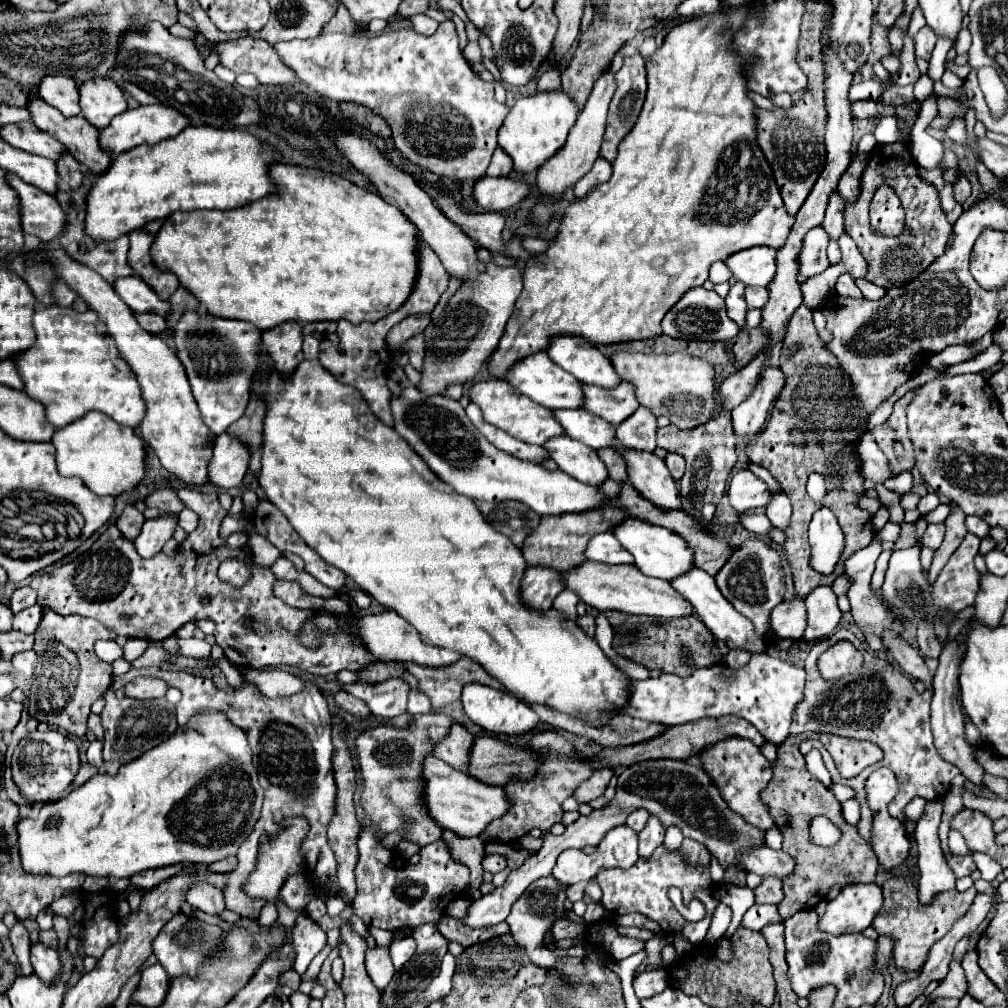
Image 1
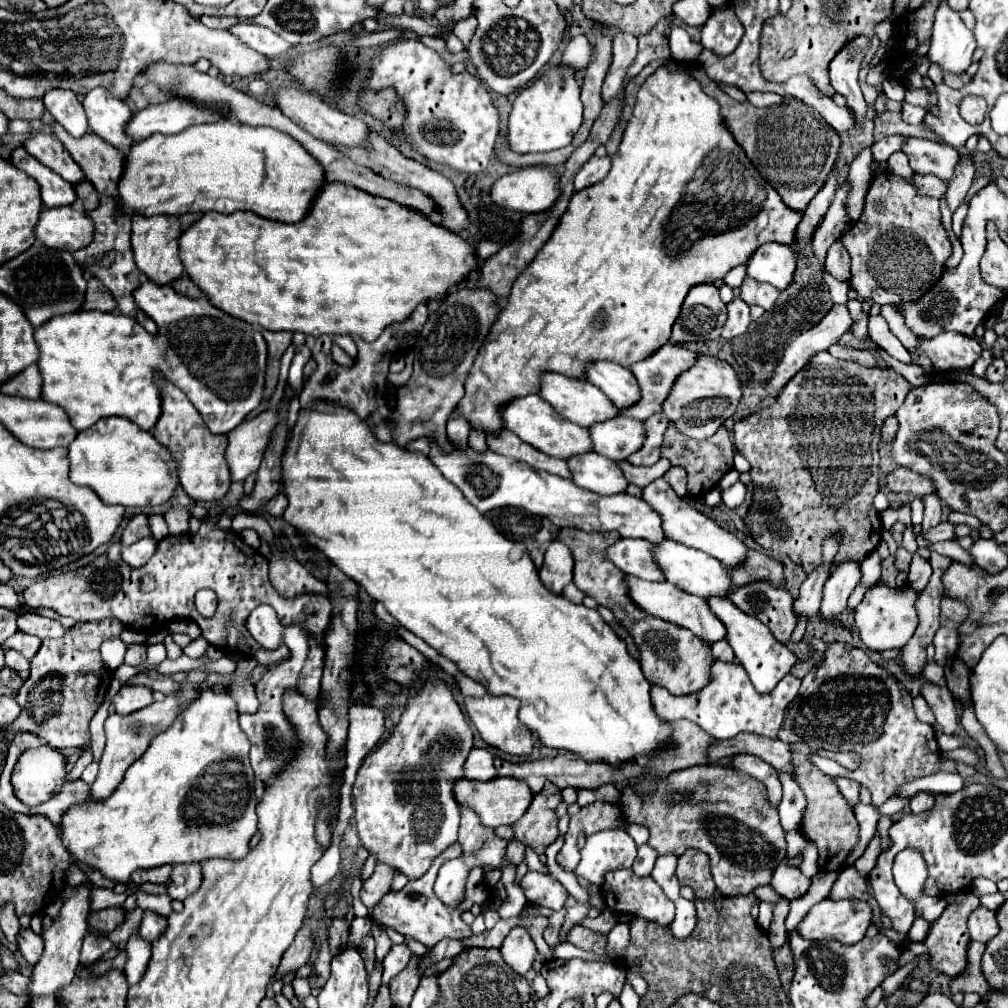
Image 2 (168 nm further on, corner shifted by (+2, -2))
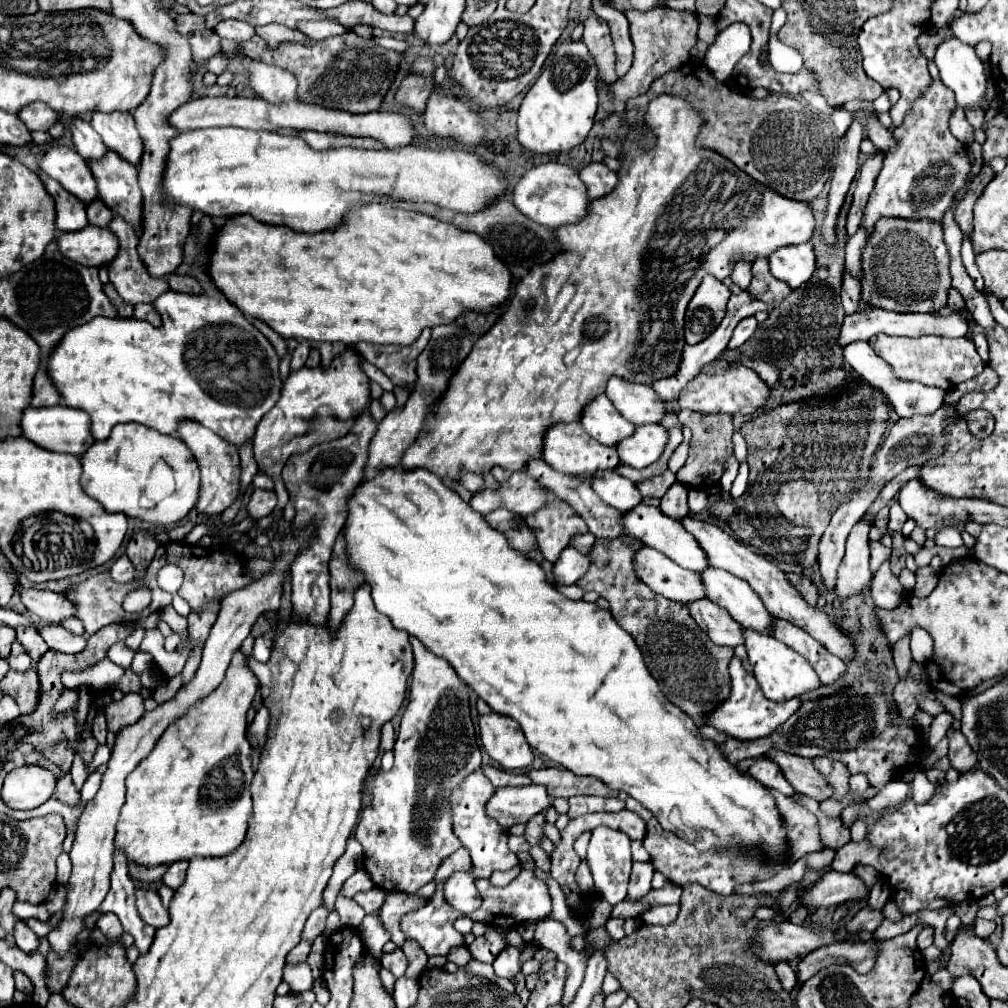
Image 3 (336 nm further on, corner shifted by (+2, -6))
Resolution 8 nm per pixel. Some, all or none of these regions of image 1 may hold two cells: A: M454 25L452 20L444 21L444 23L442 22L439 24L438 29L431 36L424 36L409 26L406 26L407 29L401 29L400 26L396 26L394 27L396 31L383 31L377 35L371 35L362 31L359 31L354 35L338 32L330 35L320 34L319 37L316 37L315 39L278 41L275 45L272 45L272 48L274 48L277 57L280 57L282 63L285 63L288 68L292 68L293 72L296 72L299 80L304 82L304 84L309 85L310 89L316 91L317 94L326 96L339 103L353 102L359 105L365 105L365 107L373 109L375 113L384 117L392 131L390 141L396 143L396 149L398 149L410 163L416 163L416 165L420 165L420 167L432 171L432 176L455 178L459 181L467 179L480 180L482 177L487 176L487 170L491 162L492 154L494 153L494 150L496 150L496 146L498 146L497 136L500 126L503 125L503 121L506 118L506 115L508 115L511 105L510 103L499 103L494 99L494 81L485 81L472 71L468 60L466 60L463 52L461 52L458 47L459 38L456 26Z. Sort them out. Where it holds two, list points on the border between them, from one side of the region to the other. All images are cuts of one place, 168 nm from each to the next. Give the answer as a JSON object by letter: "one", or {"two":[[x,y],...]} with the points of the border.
{"A":"one"}

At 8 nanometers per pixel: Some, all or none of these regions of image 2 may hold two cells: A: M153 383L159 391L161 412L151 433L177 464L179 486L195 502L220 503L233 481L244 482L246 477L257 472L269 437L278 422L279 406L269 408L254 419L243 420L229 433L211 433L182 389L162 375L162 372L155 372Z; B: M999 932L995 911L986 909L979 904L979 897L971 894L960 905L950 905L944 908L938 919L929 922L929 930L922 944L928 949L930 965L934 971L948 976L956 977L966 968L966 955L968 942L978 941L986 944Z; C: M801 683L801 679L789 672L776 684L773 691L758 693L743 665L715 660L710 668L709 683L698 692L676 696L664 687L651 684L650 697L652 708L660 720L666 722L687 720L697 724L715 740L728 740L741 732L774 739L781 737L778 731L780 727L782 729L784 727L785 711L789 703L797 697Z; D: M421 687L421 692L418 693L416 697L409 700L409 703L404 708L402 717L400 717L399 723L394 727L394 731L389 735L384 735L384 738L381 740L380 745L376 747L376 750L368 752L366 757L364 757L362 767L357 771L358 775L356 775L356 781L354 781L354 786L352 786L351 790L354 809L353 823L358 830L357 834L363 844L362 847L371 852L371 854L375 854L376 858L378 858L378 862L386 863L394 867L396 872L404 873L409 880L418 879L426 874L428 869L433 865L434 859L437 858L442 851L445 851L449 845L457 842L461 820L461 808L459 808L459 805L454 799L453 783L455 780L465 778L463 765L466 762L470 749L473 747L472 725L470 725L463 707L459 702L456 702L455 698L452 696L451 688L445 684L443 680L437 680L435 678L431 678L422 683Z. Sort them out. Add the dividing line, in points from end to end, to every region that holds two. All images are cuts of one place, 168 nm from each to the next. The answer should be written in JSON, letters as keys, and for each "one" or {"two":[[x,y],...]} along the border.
{"A":{"two":[[225,434],[224,459],[232,481]]},"B":{"two":[[980,905],[966,920],[966,928],[971,939]]},"C":"one","D":"one"}

